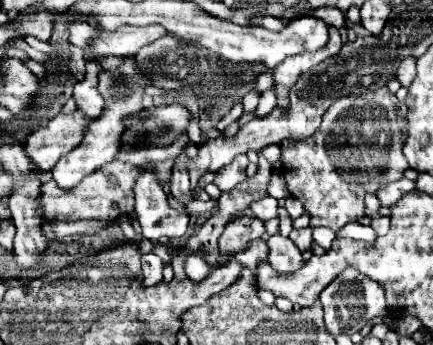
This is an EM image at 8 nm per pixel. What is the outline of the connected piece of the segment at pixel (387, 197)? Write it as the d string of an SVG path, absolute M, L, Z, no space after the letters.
M402 178L402 180L398 180L398 182L390 182L390 184L382 186L382 188L376 192L376 196L380 198L382 206L390 208L390 206L394 206L404 194L408 194L408 192L412 192L412 190L414 190L414 182Z

